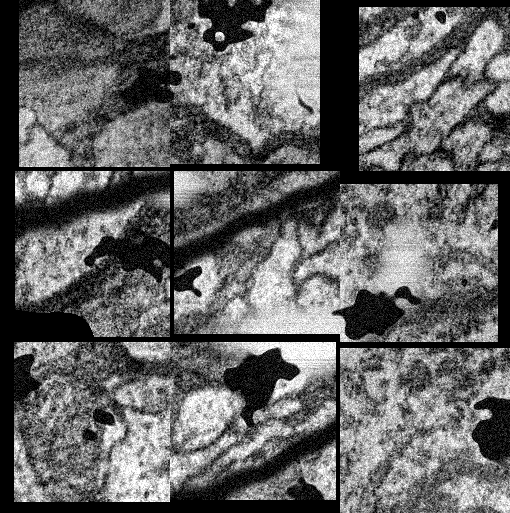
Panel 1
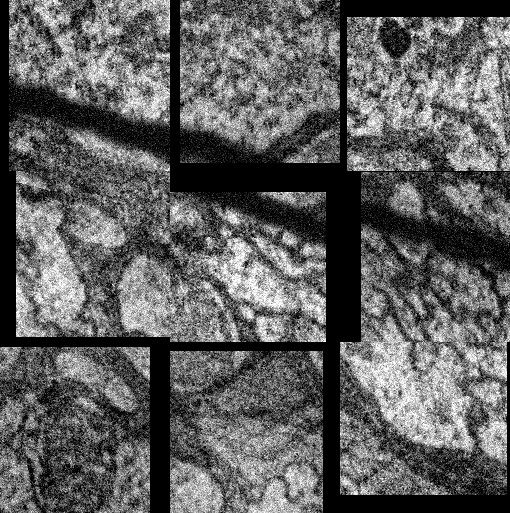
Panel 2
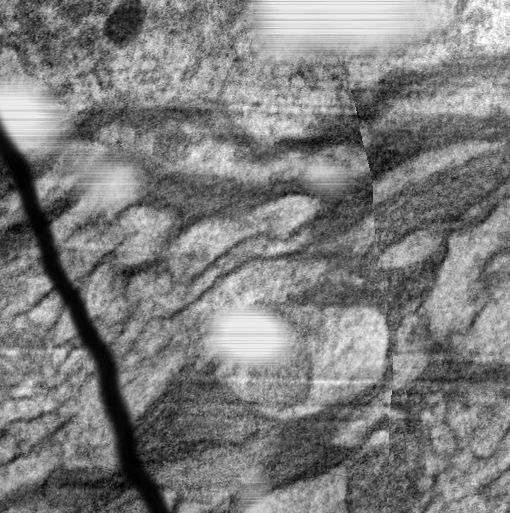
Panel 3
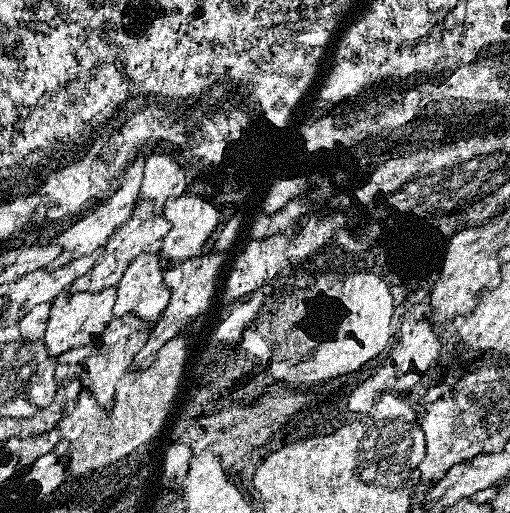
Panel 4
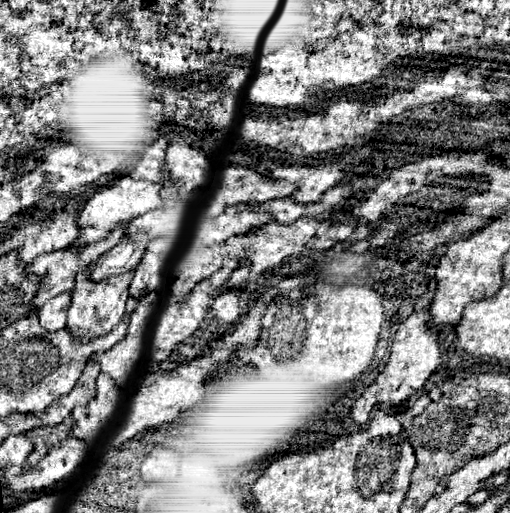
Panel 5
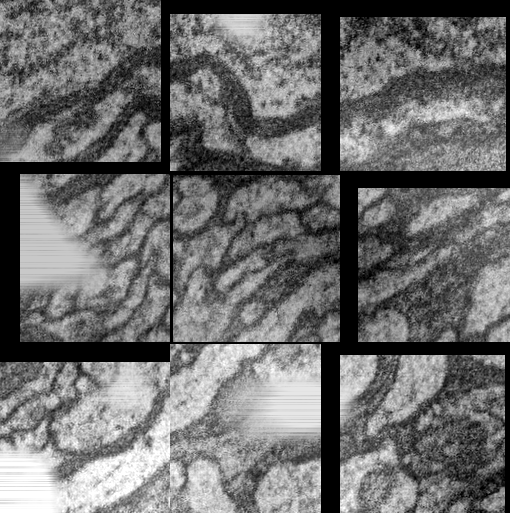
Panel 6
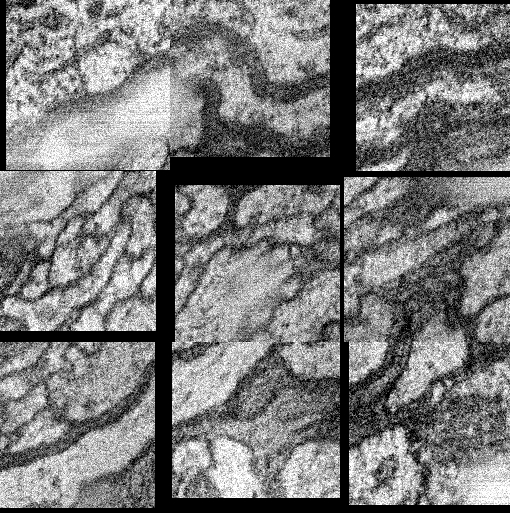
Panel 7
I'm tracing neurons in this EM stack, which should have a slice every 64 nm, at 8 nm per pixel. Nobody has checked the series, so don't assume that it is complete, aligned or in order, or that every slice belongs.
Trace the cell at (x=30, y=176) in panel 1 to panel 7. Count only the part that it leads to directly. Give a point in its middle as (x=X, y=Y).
(x=38, y=286)

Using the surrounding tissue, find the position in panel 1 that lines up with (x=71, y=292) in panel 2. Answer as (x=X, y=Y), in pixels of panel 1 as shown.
(x=267, y=285)

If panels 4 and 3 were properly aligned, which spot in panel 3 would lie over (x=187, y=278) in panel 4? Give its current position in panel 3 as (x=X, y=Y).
(x=154, y=280)

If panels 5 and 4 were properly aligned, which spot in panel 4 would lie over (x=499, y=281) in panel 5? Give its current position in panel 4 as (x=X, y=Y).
(x=505, y=269)

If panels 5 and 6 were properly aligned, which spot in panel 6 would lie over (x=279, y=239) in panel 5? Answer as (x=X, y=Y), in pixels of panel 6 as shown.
(x=299, y=251)

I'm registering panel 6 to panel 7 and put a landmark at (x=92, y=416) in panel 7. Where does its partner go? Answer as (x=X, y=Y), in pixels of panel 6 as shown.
(x=107, y=442)

